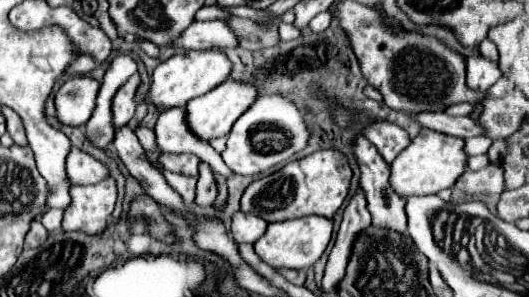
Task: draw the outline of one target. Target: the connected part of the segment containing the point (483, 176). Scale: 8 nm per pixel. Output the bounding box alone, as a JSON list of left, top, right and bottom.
[457,164,503,198]

